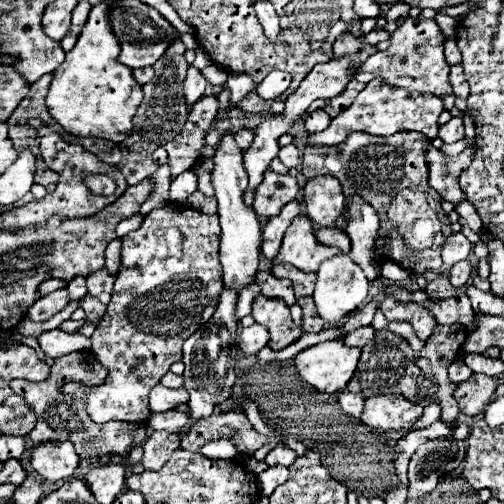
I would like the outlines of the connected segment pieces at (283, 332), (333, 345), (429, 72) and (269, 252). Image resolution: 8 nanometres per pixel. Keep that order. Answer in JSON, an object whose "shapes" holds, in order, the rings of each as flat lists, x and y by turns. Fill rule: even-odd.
{"shapes":[[[258,295,252,305,252,317,256,319,256,323,264,325,270,331,268,345,274,351,288,347,302,335,302,329,290,317,290,307,282,299]],[[340,339,326,341,300,351,294,365,308,385,322,393,336,393,352,379,360,353,360,347,348,347]],[[408,17,390,37,390,47,386,51,374,53,364,63,366,73,374,73,388,85,400,85,408,91,426,91,436,97,452,95,450,87,450,65,444,59,444,35,434,19]],[[290,201,282,213,278,217,272,217,272,221,266,221,264,229,262,229,262,255,266,259,274,259,280,251,280,245,282,245,282,237,286,233,286,229,290,227,292,219,296,215,302,213,302,207,300,207,300,201]]]}

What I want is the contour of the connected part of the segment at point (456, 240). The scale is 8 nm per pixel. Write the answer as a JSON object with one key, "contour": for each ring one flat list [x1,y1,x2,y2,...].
{"contour":[[454,233,454,235,448,237,448,241,442,249,442,259,448,267,452,267,454,263,468,259,470,251,472,251,472,243,462,233]]}

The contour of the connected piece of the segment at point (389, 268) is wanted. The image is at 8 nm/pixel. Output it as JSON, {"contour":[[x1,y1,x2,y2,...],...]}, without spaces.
{"contour":[[384,261,382,263,382,277,390,279,390,281,402,281,402,279,410,277,410,271,404,269,404,267,400,267,394,261]]}

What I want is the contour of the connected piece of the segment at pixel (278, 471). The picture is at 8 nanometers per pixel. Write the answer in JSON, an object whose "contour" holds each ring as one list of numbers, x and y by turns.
{"contour":[[274,465,274,467,268,467,266,471,262,471,258,475,258,485,260,485,260,493,262,495,272,495,272,491,282,485,284,481,288,481,288,469,282,467,282,465]]}

